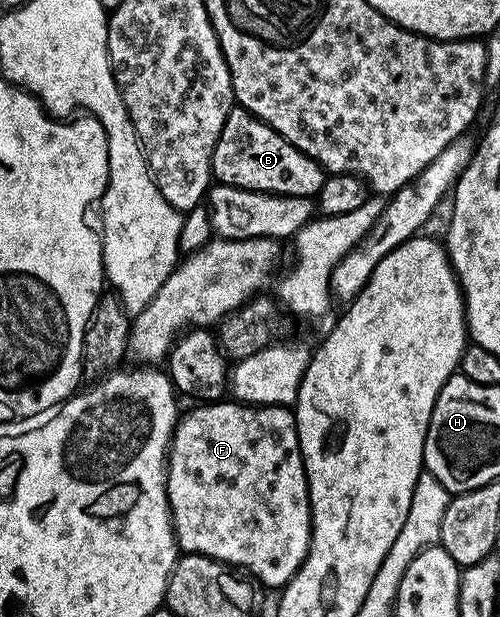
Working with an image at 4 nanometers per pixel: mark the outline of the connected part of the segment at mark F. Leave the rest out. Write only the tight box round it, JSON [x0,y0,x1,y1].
[165,400,311,588]

